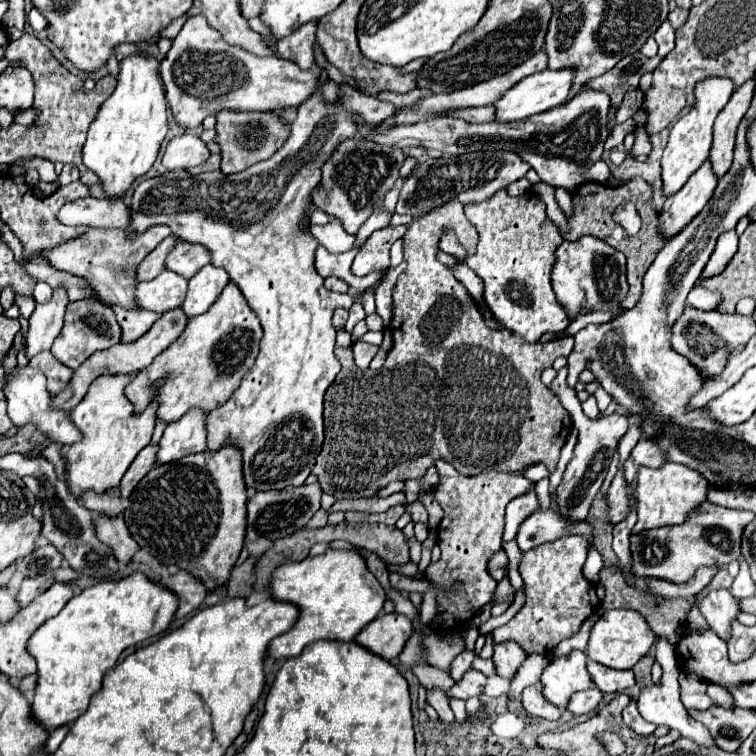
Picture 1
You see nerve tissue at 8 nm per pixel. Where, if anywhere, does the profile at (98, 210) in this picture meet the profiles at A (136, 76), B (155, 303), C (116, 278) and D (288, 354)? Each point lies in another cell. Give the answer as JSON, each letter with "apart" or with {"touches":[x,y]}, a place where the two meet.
{"A":{"touches":[114,198]},"B":"apart","C":{"touches":[106,228]},"D":{"touches":[129,216]}}

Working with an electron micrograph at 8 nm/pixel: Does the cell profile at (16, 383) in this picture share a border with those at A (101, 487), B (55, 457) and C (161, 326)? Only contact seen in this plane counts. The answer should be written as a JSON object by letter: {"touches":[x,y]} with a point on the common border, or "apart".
{"A":{"touches":[78,431]},"B":{"touches":[58,442]},"C":{"touches":[56,408]}}

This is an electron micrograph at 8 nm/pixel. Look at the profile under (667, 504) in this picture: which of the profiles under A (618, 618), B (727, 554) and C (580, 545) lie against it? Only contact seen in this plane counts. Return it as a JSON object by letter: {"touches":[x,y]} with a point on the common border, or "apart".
{"A":"apart","B":{"touches":[669,525]},"C":"apart"}

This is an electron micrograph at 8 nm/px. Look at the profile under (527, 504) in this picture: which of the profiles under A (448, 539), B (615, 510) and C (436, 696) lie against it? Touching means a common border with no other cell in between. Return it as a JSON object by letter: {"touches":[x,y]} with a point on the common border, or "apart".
{"A":{"touches":[506,508]},"B":"apart","C":"apart"}

